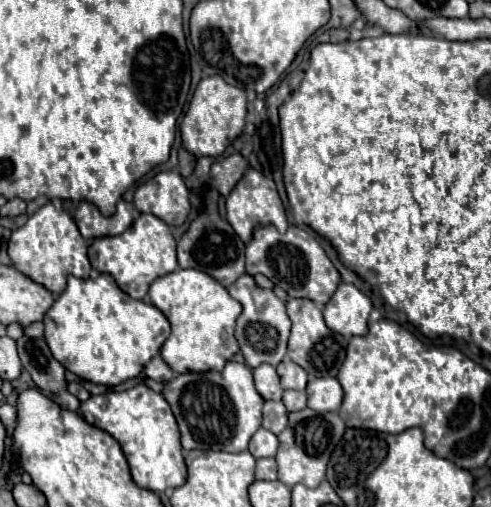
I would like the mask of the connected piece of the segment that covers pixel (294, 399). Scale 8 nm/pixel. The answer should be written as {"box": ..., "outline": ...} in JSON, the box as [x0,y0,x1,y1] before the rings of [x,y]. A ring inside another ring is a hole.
{"box":[283,390,307,412],"outline":[[[285,390],[283,392],[283,402],[285,402],[289,412],[297,412],[297,410],[303,410],[307,406],[307,394],[297,392],[297,390]]]}

